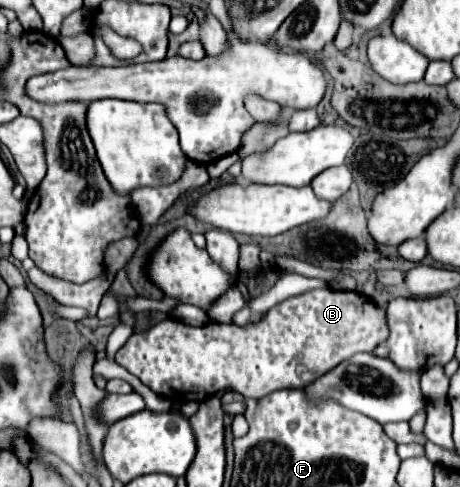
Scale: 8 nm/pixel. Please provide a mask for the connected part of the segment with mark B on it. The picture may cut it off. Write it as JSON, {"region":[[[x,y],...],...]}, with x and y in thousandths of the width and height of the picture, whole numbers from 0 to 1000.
{"region":[[[683,593],[596,626],[583,643],[574,643],[565,659],[539,663],[530,671],[483,663],[417,671],[387,655],[352,655],[326,671],[326,680],[291,684],[278,704],[257,717],[252,745],[291,766],[348,815],[391,832],[404,823],[443,823],[448,815],[496,799],[517,803],[530,815],[570,819],[574,811],[604,799],[661,795],[778,721],[809,725],[817,708],[839,700],[839,688],[839,647],[809,622],[809,614],[770,598]]]}

